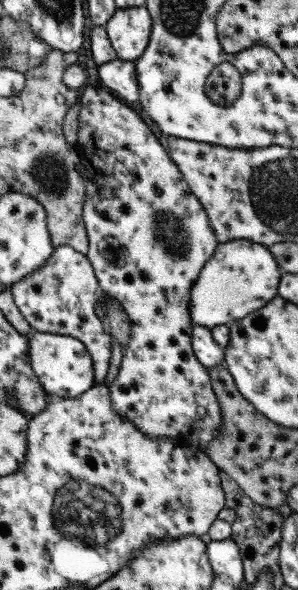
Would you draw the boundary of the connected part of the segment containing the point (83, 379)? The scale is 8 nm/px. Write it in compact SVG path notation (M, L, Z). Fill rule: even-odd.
M34 332L29 336L29 361L39 387L48 397L72 398L93 386L93 363L85 346L75 337Z

